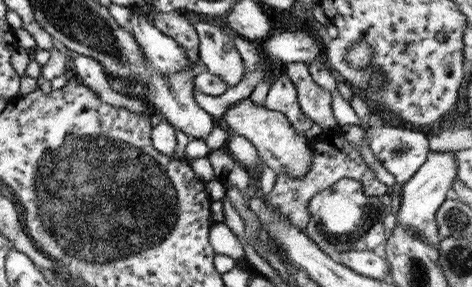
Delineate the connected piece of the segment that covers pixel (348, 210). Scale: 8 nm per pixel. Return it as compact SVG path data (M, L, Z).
M341 178L330 187L317 192L307 202L309 220L304 233L326 255L349 250L374 250L386 241L383 228L384 206L377 196L367 196L352 178Z

